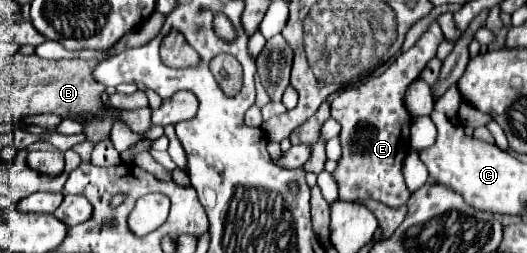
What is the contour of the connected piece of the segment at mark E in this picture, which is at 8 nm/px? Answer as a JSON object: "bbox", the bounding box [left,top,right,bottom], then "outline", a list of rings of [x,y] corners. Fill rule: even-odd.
{"bbox":[332,23,444,207],"outline":[[[432,23],[430,29],[418,39],[418,43],[402,53],[380,77],[374,77],[366,83],[348,85],[332,99],[332,117],[342,127],[342,157],[338,159],[338,167],[332,173],[334,181],[338,183],[340,199],[376,199],[388,207],[400,207],[408,201],[410,191],[402,177],[402,163],[410,151],[408,135],[412,115],[406,109],[404,97],[406,89],[420,77],[424,65],[436,57],[436,49],[442,41],[444,35],[438,23]]]}

